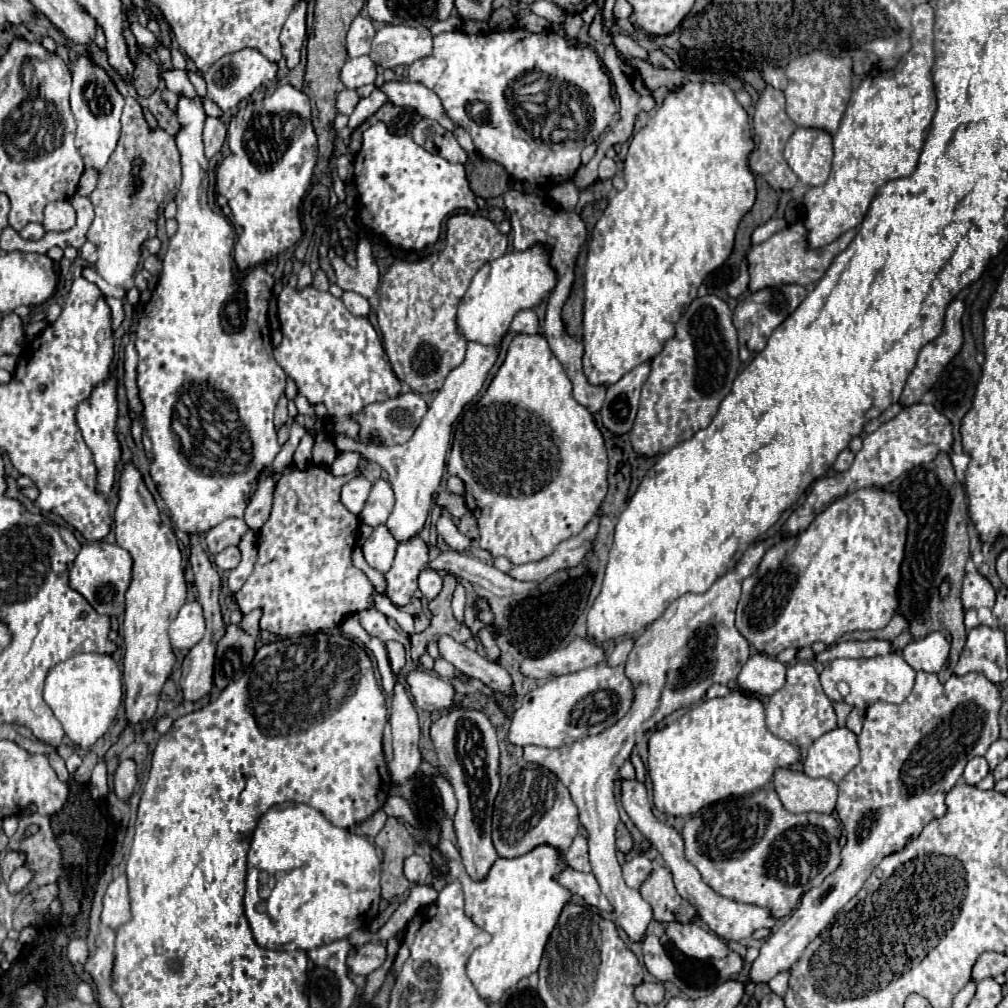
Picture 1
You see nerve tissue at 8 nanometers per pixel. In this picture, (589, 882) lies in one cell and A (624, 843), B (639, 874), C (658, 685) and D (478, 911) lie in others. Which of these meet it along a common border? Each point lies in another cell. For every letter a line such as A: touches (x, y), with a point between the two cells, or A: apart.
A: apart
B: apart
C: touches (602, 891)
D: touches (560, 882)

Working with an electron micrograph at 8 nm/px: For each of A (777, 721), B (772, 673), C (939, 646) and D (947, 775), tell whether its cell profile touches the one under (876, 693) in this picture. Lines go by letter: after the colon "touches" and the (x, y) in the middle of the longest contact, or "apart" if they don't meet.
A: touches (822, 687)
B: apart
C: touches (907, 662)
D: touches (893, 702)

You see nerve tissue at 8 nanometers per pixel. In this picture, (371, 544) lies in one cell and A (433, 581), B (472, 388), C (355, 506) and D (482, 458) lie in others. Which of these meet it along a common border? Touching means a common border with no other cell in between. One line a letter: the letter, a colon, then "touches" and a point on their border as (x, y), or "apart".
A: apart
B: touches (391, 533)
C: apart
D: apart

